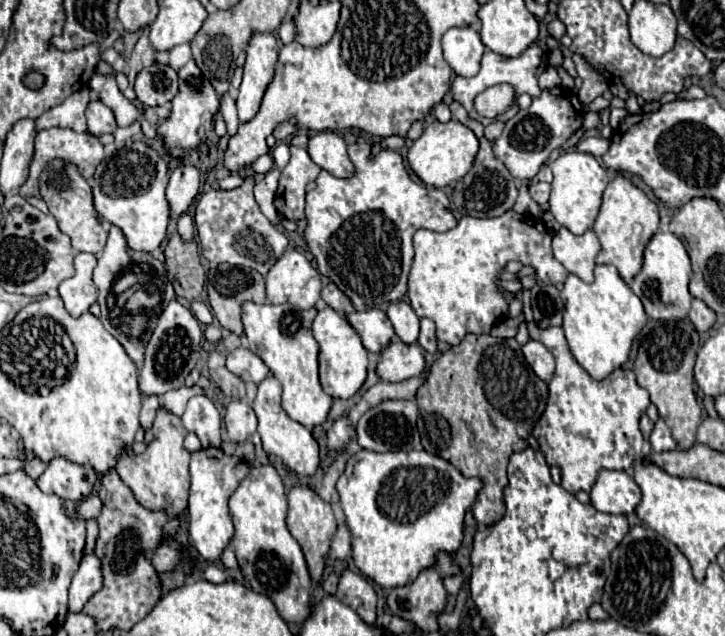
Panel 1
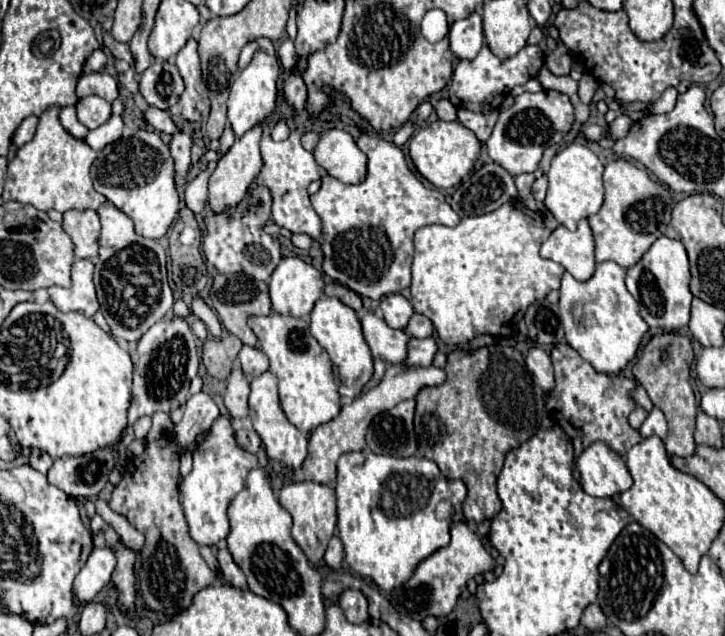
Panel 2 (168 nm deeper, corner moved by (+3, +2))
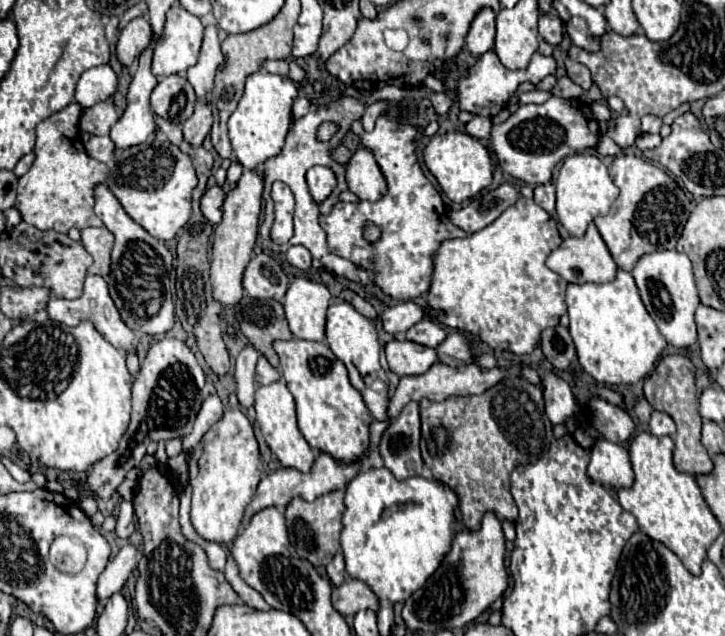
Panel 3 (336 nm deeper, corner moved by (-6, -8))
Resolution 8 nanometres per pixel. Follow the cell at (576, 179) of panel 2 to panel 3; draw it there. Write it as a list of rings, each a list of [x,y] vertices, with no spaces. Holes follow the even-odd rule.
[[[590,152],[574,154],[568,156],[558,172],[556,180],[556,214],[560,224],[572,234],[572,236],[582,236],[588,228],[588,224],[596,218],[602,216],[610,210],[612,202],[618,198],[618,188],[612,182],[608,168],[604,162]]]

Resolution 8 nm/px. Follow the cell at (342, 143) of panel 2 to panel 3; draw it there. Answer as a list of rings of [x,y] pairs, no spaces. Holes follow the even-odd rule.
[[[364,148],[352,154],[346,166],[346,182],[348,182],[348,188],[360,200],[368,200],[368,202],[376,202],[388,192],[384,174],[376,164],[374,154]]]

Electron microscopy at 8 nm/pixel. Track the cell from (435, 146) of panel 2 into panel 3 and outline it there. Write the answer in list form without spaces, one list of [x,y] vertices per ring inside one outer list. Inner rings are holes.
[[[448,132],[444,136],[436,134],[424,150],[424,162],[428,170],[438,180],[440,188],[452,202],[464,202],[476,196],[482,188],[492,182],[492,160],[490,152],[480,144],[480,140],[462,132]]]

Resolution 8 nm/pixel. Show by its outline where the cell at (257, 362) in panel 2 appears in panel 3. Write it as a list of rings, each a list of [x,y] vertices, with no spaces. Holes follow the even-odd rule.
[[[260,356],[258,366],[256,366],[256,380],[258,380],[258,384],[270,384],[270,382],[276,382],[278,378],[280,378],[278,370],[272,368],[270,362],[264,356]]]

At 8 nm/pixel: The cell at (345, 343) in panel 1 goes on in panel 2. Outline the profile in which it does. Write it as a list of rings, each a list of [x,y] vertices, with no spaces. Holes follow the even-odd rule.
[[[321,296],[311,312],[311,334],[317,338],[317,342],[329,354],[339,382],[349,390],[349,392],[343,392],[343,396],[355,398],[373,374],[373,358],[369,352],[369,346],[361,334],[361,324],[359,324],[355,310],[341,304],[337,298]]]

